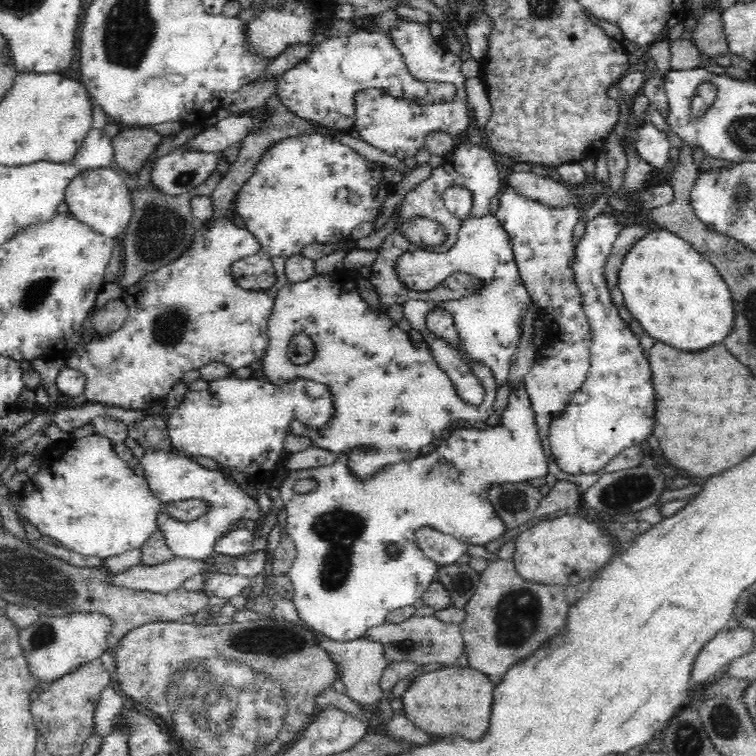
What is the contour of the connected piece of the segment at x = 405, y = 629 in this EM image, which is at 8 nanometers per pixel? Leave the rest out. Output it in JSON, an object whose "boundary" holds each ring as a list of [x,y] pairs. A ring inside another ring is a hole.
{"boundary":[[[434,615],[411,616],[401,624],[385,623],[369,629],[365,634],[366,640],[380,643],[384,647],[384,657],[388,662],[415,662],[417,665],[437,662],[444,666],[456,665],[465,655],[464,640],[461,626],[441,622]]]}

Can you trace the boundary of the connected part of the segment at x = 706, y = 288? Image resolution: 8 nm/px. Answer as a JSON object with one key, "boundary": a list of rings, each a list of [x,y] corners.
{"boundary":[[[650,230],[630,248],[618,272],[618,287],[628,311],[639,321],[644,332],[675,349],[694,352],[722,344],[734,326],[734,301],[724,277],[706,255],[669,230]]]}

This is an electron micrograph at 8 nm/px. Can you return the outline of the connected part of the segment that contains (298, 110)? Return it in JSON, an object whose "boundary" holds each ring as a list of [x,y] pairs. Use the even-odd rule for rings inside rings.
{"boundary":[[[360,29],[349,36],[330,37],[315,44],[307,57],[282,74],[277,96],[295,116],[317,127],[349,133],[356,126],[356,94],[372,89],[381,89],[398,101],[416,102],[422,106],[450,102],[457,94],[456,86],[448,83],[418,82],[404,64],[402,53],[390,35],[376,29]]]}

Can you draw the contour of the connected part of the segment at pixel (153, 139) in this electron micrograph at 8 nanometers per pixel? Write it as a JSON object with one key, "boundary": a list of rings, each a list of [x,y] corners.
{"boundary":[[[150,128],[122,129],[112,138],[114,165],[124,176],[136,176],[162,144],[162,135]]]}

